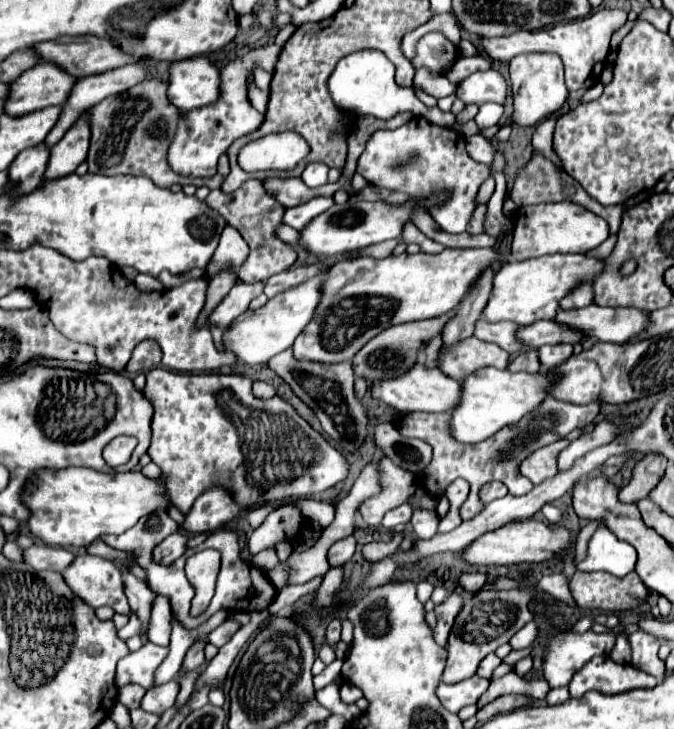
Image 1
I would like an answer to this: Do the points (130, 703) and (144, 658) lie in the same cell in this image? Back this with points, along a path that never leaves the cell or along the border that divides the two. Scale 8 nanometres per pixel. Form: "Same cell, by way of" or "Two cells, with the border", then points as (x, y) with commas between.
Two cells, with the border (119, 689), (126, 687), (128, 684), (139, 684), (140, 686), (142, 686), (142, 688), (147, 689)

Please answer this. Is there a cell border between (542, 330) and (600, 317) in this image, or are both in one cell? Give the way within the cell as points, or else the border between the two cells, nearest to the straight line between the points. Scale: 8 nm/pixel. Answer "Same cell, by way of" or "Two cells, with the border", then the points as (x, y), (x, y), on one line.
Two cells, with the border (554, 319), (555, 323), (561, 324), (563, 325), (563, 327), (574, 328), (575, 331), (582, 332), (584, 338)

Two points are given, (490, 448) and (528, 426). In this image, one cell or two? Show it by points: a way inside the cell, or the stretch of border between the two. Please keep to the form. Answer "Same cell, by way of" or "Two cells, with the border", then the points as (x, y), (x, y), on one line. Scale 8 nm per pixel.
Same cell, by way of (508, 435)

